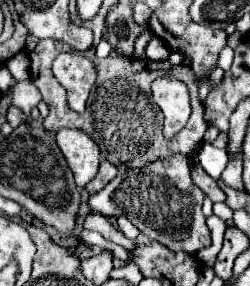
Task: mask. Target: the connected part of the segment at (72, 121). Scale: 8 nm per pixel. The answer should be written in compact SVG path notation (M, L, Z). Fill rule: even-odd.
M41 40L35 50L29 54L31 60L31 80L39 88L43 100L49 106L49 116L43 120L43 126L49 132L57 132L59 128L81 128L87 132L99 146L105 160L113 162L119 170L125 168L143 168L151 164L153 160L161 156L171 154L195 154L201 146L203 134L205 134L205 120L203 120L203 104L197 98L197 80L193 72L185 66L173 66L169 60L165 62L151 62L151 60L139 60L139 58L107 58L99 60L95 56L95 48L91 48L89 58L95 62L99 76L97 84L87 100L87 108L83 114L77 114L67 104L67 92L65 88L55 80L51 72L53 54L59 54L59 50L65 50L67 46L59 40ZM155 72L171 72L171 76L185 82L185 86L191 92L191 118L187 126L173 138L167 140L163 136L163 124L159 124L159 106L151 98L149 84L155 80Z

